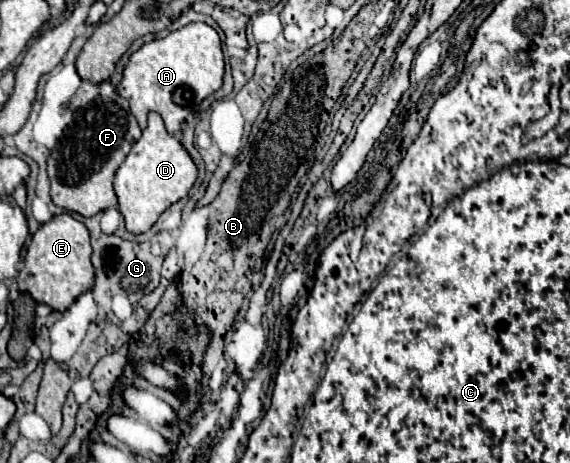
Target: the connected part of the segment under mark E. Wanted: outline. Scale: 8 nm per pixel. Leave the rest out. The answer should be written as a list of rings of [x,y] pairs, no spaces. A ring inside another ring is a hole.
[[[70,214],[54,216],[50,222],[42,224],[38,232],[32,236],[32,244],[28,246],[24,266],[18,272],[18,290],[32,292],[36,302],[48,304],[54,310],[68,310],[74,300],[88,292],[94,286],[94,266],[90,262],[90,234],[88,228],[74,220]]]

